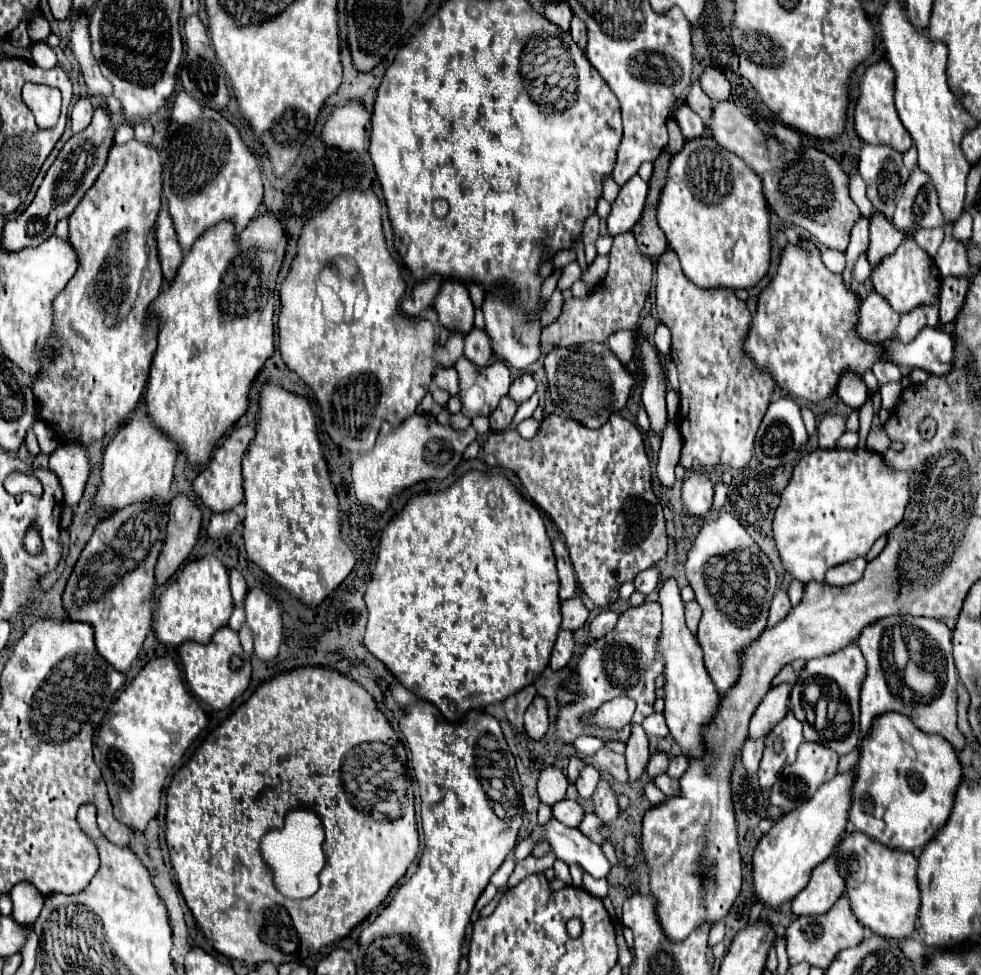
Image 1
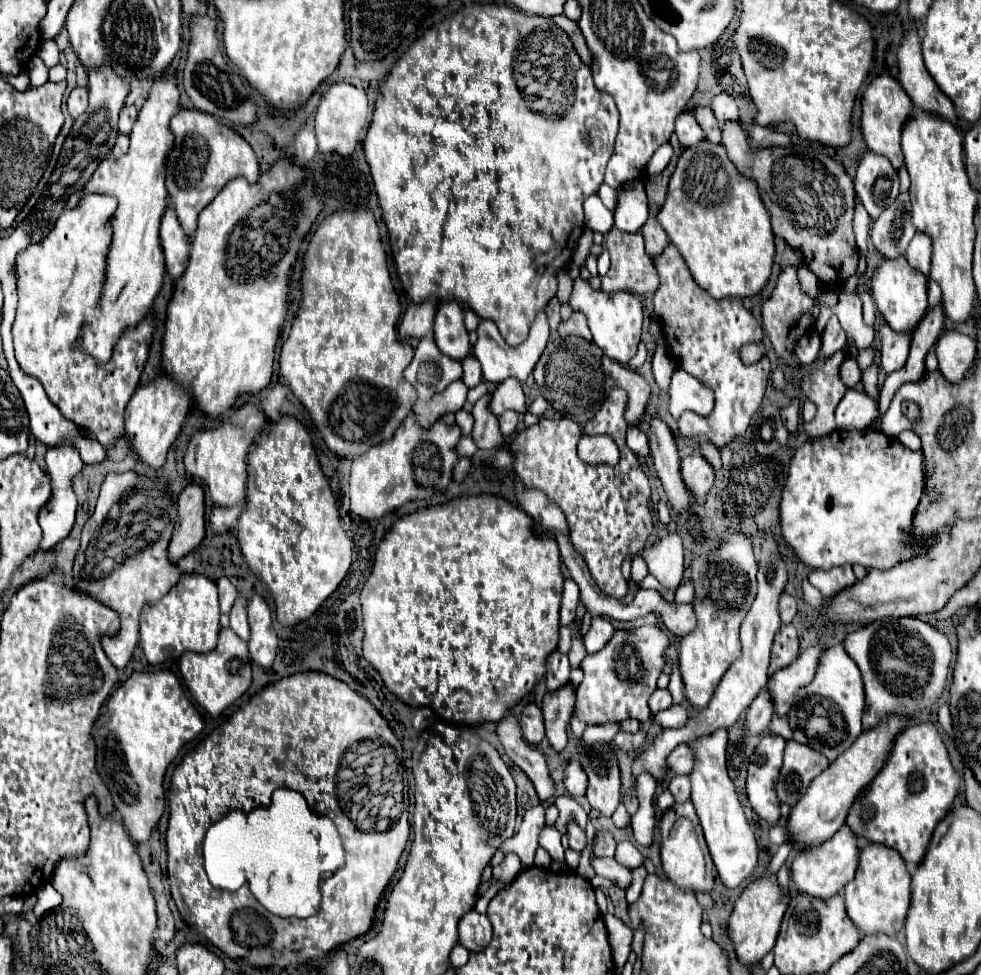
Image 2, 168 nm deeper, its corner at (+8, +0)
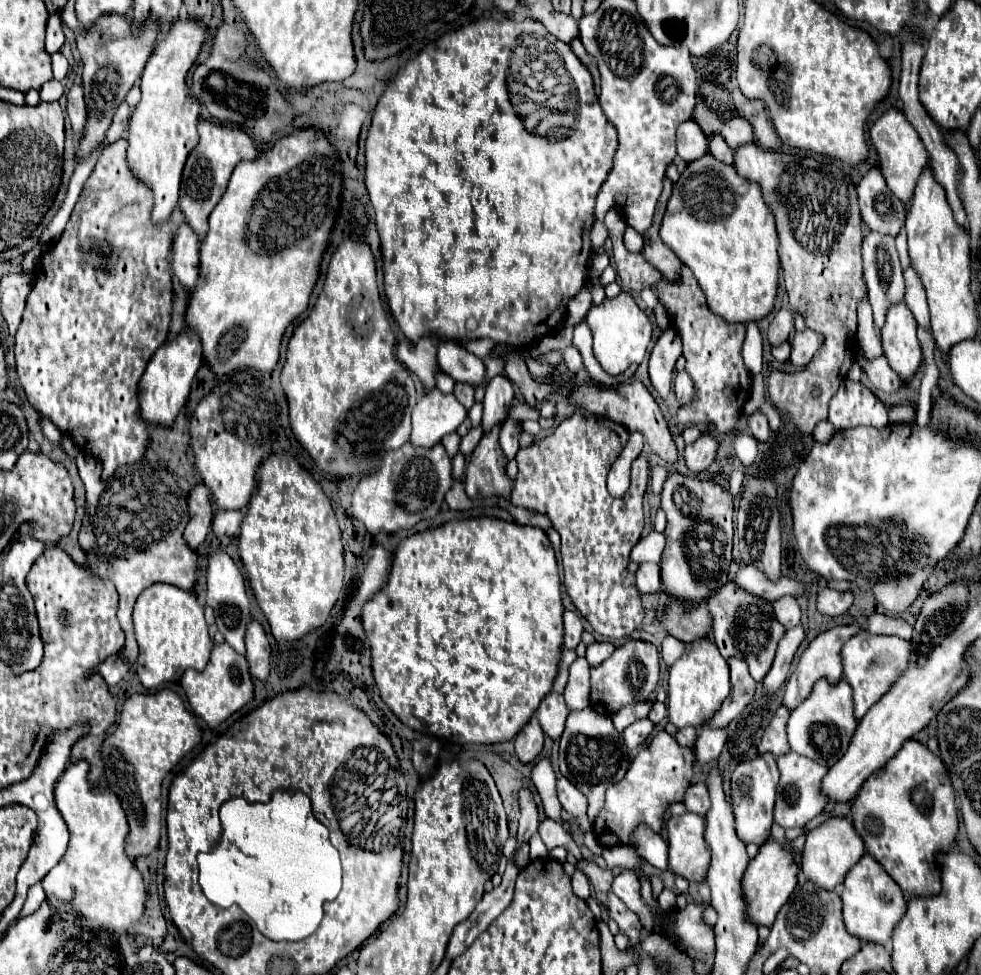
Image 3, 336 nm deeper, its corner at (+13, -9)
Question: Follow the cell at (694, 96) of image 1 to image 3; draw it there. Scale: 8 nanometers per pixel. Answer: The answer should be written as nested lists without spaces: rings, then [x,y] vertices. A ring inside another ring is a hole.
[[[721,135],[707,137],[707,141],[709,141],[709,153],[713,157],[717,157],[719,161],[723,161],[727,165],[733,165],[733,149],[725,143],[725,139]]]

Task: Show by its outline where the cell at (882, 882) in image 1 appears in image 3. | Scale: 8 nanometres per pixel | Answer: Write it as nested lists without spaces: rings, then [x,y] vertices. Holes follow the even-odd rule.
[[[863,855],[861,861],[847,873],[843,881],[843,919],[849,933],[865,941],[877,941],[887,945],[891,941],[893,929],[905,915],[905,895],[901,887],[881,869],[881,863],[875,861],[871,855]]]

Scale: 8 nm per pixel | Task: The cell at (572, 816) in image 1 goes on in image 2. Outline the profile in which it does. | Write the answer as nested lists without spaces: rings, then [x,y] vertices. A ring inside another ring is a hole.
[[[570,822],[566,836],[568,836],[568,840],[570,840],[570,848],[572,848],[572,850],[582,852],[582,850],[586,848],[586,832],[584,832],[576,822]]]

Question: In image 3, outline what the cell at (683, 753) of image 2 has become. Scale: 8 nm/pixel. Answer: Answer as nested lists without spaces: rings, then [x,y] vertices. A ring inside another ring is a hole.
[[[703,729],[695,745],[695,765],[715,761],[727,741],[727,729]]]

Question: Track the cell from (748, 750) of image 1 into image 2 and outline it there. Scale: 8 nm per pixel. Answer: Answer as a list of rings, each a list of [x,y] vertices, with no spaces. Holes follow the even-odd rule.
[[[764,686],[758,692],[758,696],[754,698],[754,702],[750,704],[750,708],[748,708],[748,714],[746,714],[746,732],[750,736],[760,736],[764,730],[768,730],[772,714],[774,714],[774,704],[772,704],[768,688]]]

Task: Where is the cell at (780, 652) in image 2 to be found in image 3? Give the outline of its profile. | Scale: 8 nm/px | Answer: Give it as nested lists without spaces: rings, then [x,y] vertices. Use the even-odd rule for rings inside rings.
[[[727,583],[717,593],[713,593],[713,597],[709,597],[709,601],[705,601],[705,605],[715,619],[713,635],[715,635],[715,643],[719,647],[721,655],[725,659],[729,659],[729,657],[745,659],[753,679],[761,681],[769,673],[777,645],[779,645],[781,637],[785,635],[785,629],[777,623],[777,619],[773,615],[771,603],[765,599],[753,597],[749,593],[743,593],[733,583]]]

